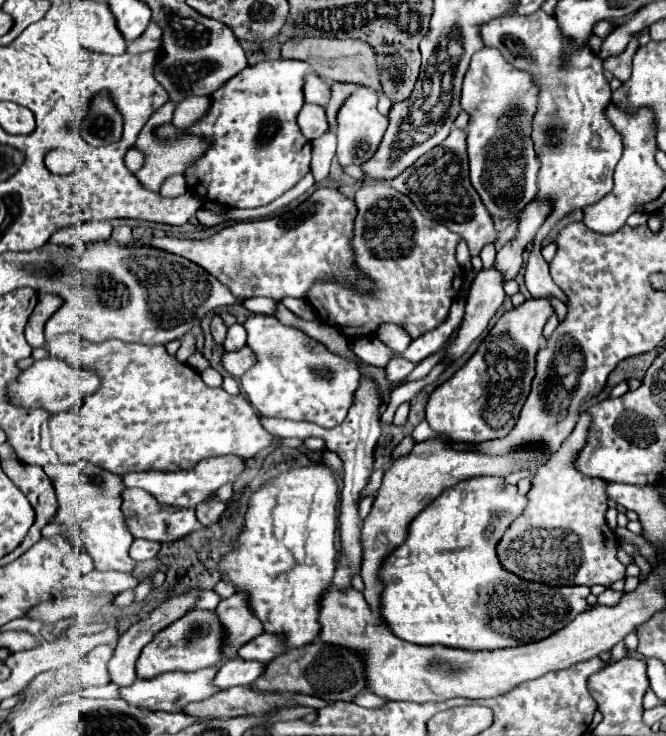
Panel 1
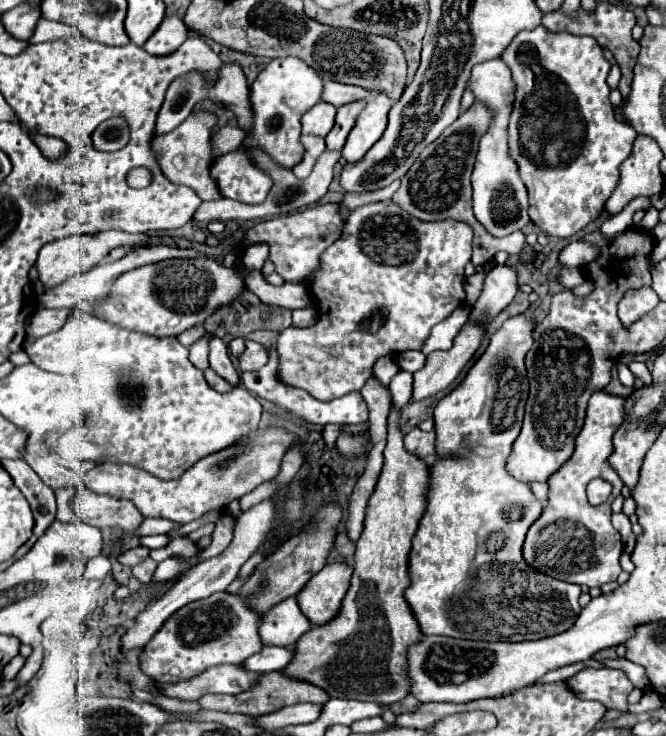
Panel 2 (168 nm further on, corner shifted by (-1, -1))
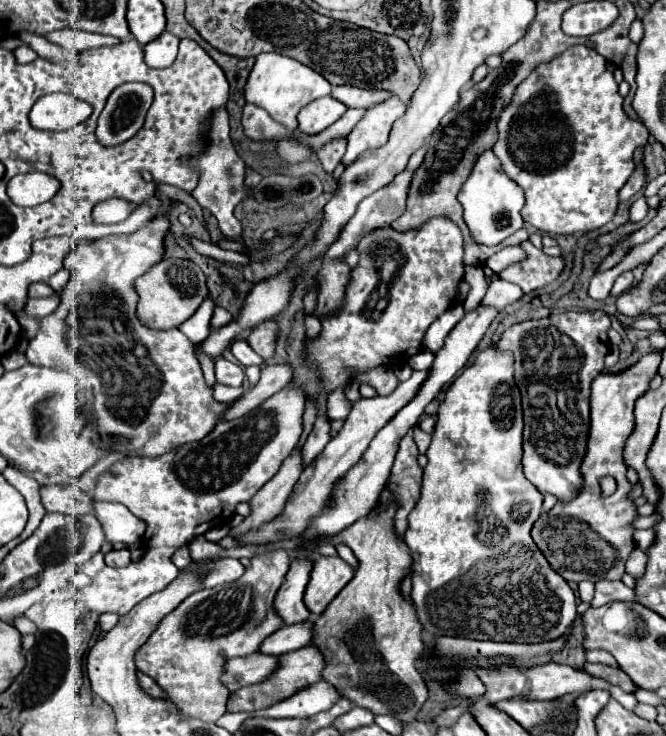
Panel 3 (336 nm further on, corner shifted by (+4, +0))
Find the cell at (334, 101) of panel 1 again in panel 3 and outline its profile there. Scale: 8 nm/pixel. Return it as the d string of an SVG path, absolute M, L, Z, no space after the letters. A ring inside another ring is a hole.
M337 137L337 139L331 139L329 143L325 143L319 151L317 151L317 157L323 165L323 169L327 173L333 173L335 165L343 159L343 153L345 153L345 145L347 145L347 137Z

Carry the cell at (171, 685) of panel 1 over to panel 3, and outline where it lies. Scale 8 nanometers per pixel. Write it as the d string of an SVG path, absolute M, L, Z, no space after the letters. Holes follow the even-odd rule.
M253 653L241 659L229 659L225 663L225 673L221 675L221 683L229 691L237 691L245 685L259 683L261 679L269 677L277 669L277 657L263 657L261 653Z

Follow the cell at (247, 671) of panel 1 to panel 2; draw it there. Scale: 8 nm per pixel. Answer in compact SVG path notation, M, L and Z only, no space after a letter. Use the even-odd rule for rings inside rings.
M264 646L262 652L250 656L244 666L252 672L274 672L274 670L284 670L286 664L292 660L292 650L286 646Z

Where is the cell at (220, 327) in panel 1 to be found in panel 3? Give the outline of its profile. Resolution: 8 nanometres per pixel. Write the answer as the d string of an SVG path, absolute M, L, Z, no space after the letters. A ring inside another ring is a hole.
M225 357L215 359L215 375L217 375L219 383L231 385L231 387L239 387L243 383L243 379L245 379L243 369L237 363L227 361Z

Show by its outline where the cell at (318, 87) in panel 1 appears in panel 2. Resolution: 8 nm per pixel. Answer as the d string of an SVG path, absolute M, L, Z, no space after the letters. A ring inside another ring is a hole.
M326 82L322 100L330 102L334 106L344 106L344 104L350 104L350 102L356 102L356 100L366 100L368 96L370 96L370 92L360 88L360 86L348 86L348 84L340 84L340 82Z

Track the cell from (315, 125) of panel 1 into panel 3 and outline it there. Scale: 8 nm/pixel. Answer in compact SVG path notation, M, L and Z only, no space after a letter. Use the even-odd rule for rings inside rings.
M321 97L313 103L305 105L299 113L299 129L307 135L315 135L325 131L329 125L333 125L343 113L347 111L345 105L341 105L333 97Z

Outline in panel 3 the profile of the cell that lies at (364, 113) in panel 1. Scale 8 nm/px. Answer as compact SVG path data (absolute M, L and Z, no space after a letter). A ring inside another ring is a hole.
M389 97L387 101L367 109L365 117L353 127L353 131L347 137L347 153L343 155L343 163L353 163L363 151L375 149L385 145L391 125L395 119L399 119L405 113L405 103L401 103L397 97Z

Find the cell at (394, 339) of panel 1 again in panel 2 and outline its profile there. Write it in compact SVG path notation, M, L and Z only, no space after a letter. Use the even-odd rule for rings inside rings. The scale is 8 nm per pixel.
M384 356L384 358L380 358L380 360L376 362L376 366L374 366L374 378L378 380L378 384L388 386L390 380L392 380L392 376L394 376L398 370L400 370L400 368L398 368L398 364L396 364L396 358L394 358L394 356Z

